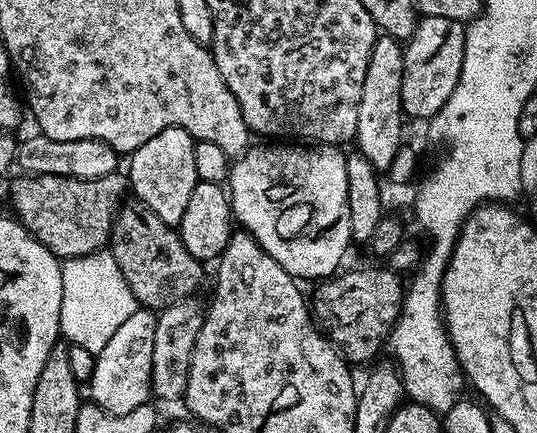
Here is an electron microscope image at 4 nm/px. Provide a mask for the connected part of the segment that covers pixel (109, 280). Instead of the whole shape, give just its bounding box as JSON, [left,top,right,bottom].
[59,250,137,356]

